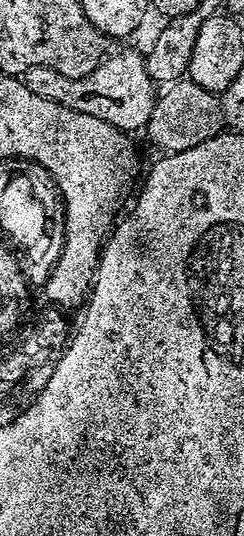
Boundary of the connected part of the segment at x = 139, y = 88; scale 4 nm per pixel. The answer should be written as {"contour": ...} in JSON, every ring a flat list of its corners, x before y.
{"contour":[[119,51,108,54,103,62,85,77,65,77,52,67,31,67,23,72,22,81,29,93,45,97,54,103,65,105,77,113,89,113,119,131,142,132,150,119,157,98,156,84,147,75,147,60,135,51]]}

